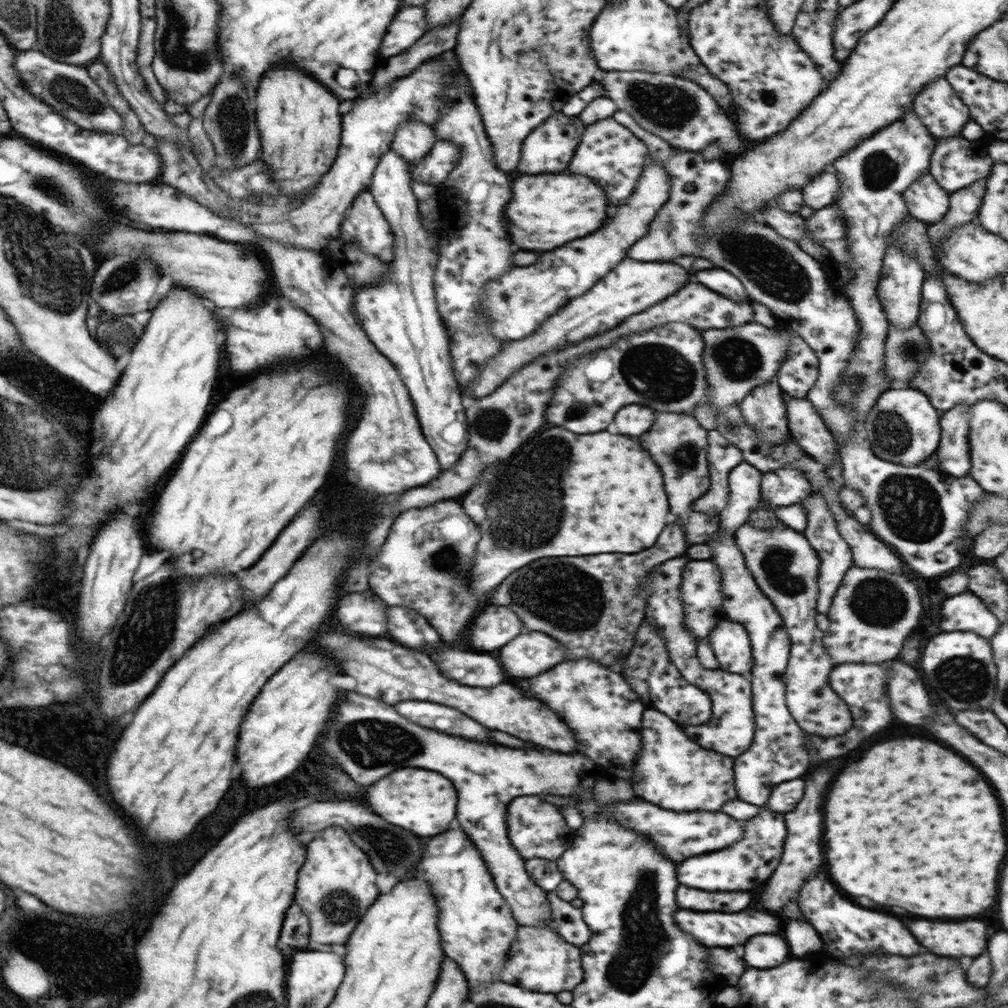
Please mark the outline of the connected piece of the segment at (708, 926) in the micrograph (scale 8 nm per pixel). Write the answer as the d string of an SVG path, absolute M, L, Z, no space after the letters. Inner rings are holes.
M746 908L742 912L692 912L692 910L678 910L676 912L676 922L678 926L692 934L698 942L702 942L704 946L736 946L736 944L746 944L750 936L756 934L776 934L780 930L780 922L770 916L764 910L754 910L754 908Z

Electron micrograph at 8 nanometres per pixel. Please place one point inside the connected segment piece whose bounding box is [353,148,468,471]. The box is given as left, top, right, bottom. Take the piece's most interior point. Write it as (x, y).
(400, 316)

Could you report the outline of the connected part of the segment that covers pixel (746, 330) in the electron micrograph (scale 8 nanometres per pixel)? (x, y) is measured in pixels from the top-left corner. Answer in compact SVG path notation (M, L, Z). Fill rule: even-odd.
M752 320L737 327L708 329L702 331L704 339L703 362L706 381L710 387L710 402L698 404L692 416L708 431L716 428L716 412L730 405L739 405L756 386L774 380L780 366L787 358L787 347L792 342L790 331L786 332L784 321L775 327L765 327Z

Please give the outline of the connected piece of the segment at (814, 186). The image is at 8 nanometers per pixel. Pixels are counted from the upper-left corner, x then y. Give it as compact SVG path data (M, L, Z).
M828 168L828 174L822 174L813 178L810 184L802 186L802 199L804 204L814 210L830 206L836 200L840 190L840 177L832 169Z

